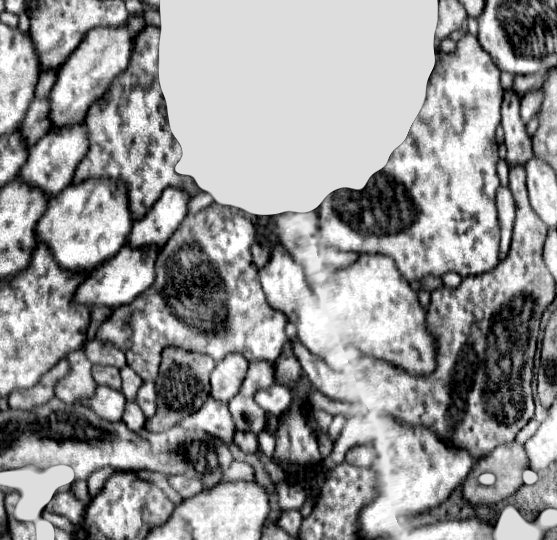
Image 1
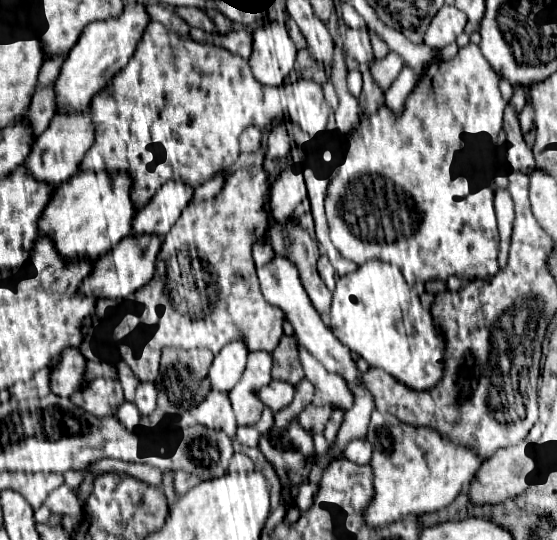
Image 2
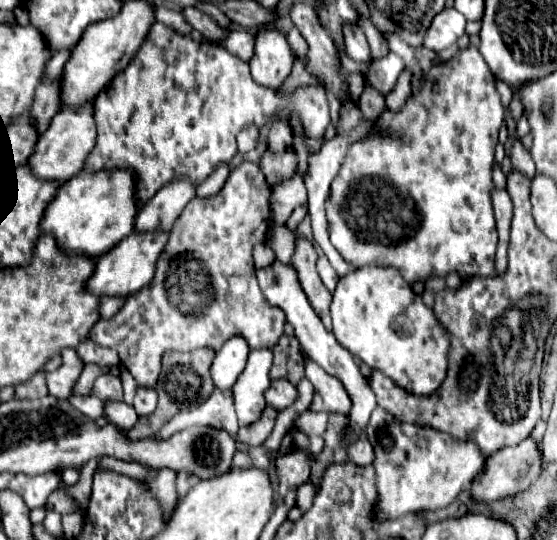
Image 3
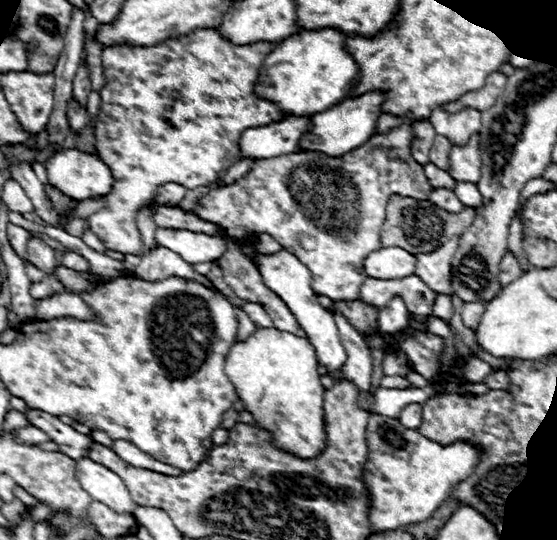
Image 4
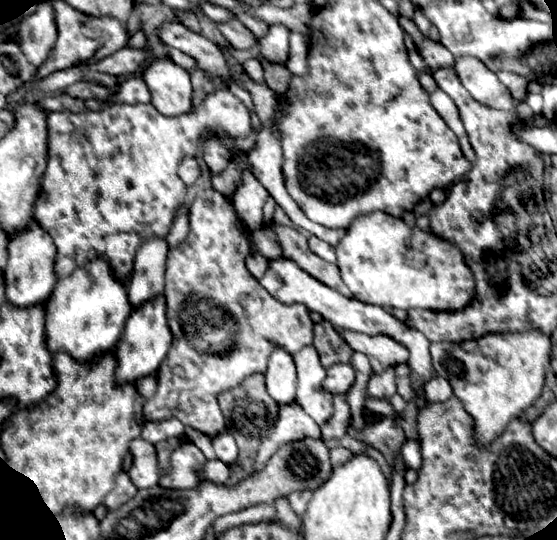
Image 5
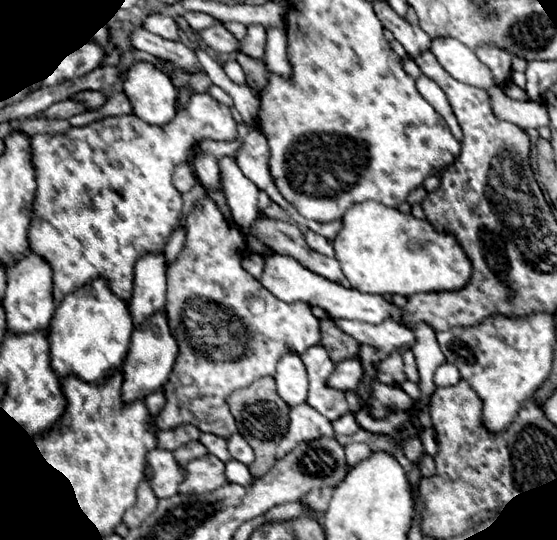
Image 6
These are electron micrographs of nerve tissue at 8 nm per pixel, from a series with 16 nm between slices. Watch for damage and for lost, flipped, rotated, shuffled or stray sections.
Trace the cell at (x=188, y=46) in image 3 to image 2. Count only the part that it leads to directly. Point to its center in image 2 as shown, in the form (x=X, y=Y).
(x=176, y=114)

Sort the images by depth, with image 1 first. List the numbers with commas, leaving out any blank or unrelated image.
1, 4, 6, 2, 5, 3

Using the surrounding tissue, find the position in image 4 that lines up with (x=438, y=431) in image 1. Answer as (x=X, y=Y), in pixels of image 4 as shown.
(x=363, y=485)

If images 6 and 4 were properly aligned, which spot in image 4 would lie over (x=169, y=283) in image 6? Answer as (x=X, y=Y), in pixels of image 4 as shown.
(x=271, y=160)

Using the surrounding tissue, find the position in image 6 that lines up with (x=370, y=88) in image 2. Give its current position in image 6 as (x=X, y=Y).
(x=251, y=68)

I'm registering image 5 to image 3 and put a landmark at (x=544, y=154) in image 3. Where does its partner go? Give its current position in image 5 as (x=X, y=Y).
(x=454, y=39)

